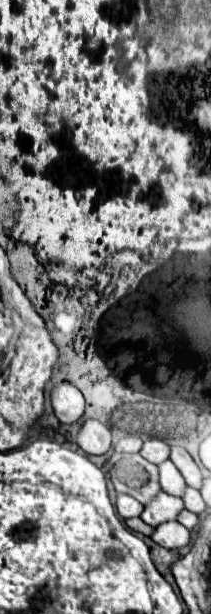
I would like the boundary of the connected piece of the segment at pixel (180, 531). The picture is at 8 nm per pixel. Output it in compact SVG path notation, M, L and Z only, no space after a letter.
M169 521L169 523L155 527L155 533L151 537L157 545L171 549L171 551L183 549L191 543L191 531L185 529L181 523L175 523L175 521Z

